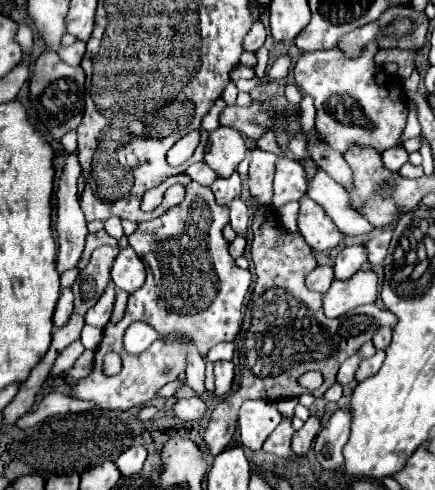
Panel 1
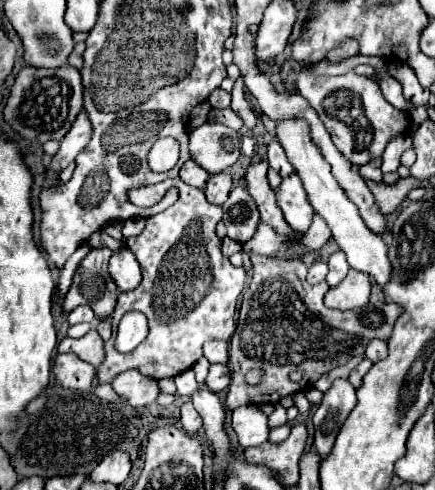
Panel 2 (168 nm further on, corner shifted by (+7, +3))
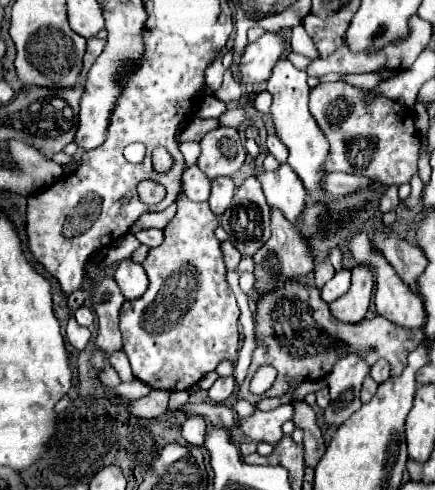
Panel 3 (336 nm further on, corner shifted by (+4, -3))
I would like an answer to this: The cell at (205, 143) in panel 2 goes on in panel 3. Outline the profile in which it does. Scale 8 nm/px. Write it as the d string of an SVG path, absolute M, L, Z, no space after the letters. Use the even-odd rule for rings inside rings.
M214 128L210 130L202 142L202 154L198 158L198 166L200 170L208 176L208 178L218 178L218 176L234 176L240 166L244 164L244 158L246 158L246 150L242 146L242 138L238 134L236 128Z

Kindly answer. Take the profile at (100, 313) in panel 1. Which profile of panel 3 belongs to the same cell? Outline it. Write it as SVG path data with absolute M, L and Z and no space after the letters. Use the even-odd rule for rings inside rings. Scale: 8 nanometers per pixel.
M80 306L80 308L76 310L76 322L78 322L80 326L90 326L90 324L94 322L94 312L92 312L92 308Z

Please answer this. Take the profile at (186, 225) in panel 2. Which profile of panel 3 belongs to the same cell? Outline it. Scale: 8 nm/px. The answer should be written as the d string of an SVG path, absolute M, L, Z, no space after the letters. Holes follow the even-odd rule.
M184 194L176 200L178 212L164 228L164 242L152 248L142 264L150 286L138 300L126 300L120 310L120 330L124 338L124 352L130 358L132 372L138 380L160 390L188 390L196 386L208 372L216 370L222 360L236 360L240 350L238 332L238 304L232 288L226 284L226 266L222 262L220 242L214 236L218 218L208 208L208 202L192 202Z

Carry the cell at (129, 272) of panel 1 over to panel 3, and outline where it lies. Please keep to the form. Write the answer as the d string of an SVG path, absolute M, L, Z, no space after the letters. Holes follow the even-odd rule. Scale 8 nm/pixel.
M132 260L120 262L120 266L116 268L116 274L114 274L114 280L126 300L140 298L148 288L148 276L146 276L144 268Z

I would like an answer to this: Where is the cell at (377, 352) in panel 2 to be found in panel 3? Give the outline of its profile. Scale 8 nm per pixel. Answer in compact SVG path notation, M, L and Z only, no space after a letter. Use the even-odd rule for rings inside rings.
M378 360L378 362L372 366L370 376L372 376L374 382L378 382L378 384L386 382L386 380L390 378L390 368L388 368L388 364L384 364L384 360Z

